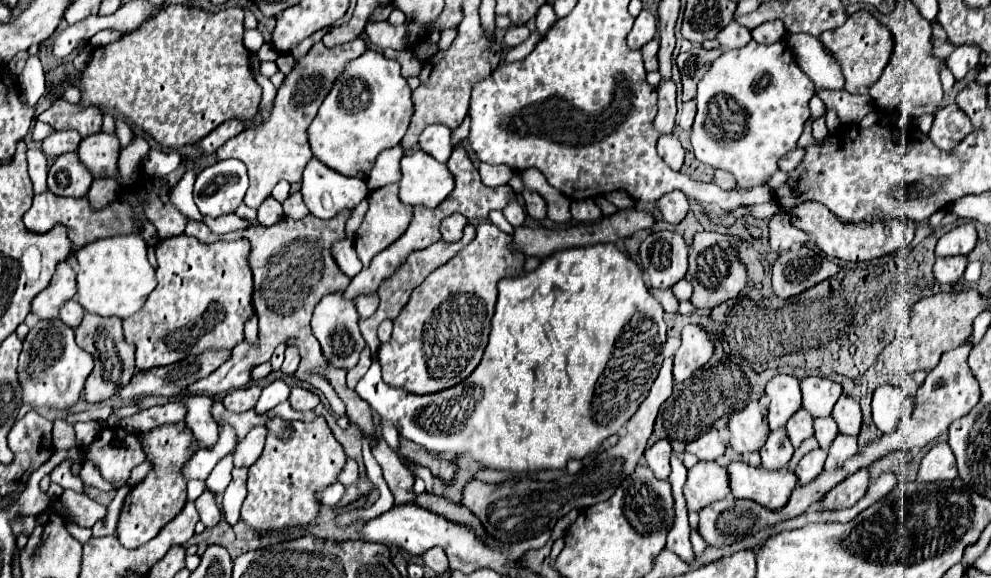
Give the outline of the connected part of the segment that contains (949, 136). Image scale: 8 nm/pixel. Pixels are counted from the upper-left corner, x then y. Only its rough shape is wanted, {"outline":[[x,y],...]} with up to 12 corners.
{"outline":[[956,104],[934,114],[928,136],[938,148],[952,150],[972,124]]}

